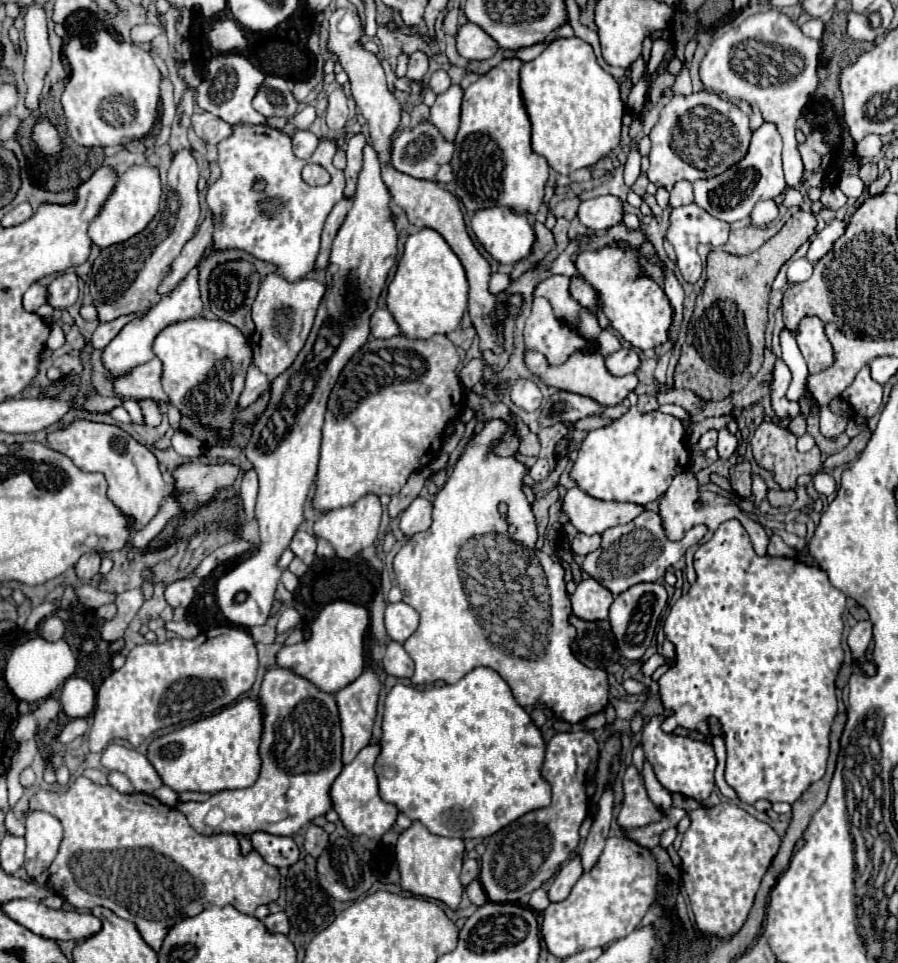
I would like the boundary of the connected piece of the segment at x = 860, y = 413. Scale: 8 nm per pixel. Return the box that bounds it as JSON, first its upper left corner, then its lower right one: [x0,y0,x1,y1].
[842,366,882,418]

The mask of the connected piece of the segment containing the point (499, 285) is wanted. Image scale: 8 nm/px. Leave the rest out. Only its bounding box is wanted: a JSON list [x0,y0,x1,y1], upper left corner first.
[490,272,512,292]

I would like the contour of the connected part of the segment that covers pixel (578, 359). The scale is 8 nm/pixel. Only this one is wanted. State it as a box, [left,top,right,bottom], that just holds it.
[524,350,638,406]

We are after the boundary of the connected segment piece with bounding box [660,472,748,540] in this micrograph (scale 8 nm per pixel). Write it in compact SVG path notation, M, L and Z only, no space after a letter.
M684 472L680 476L676 476L670 484L670 488L666 490L666 494L662 496L660 500L660 516L662 516L662 522L664 522L664 530L666 530L666 536L670 540L680 540L692 526L696 524L704 524L708 528L708 534L704 536L704 540L710 540L710 536L714 534L714 530L726 522L726 520L740 520L740 524L744 528L748 528L748 516L740 510L738 504L734 504L730 498L726 496L720 496L720 494L714 494L714 492L700 492L698 490L698 482L694 478L692 472Z

